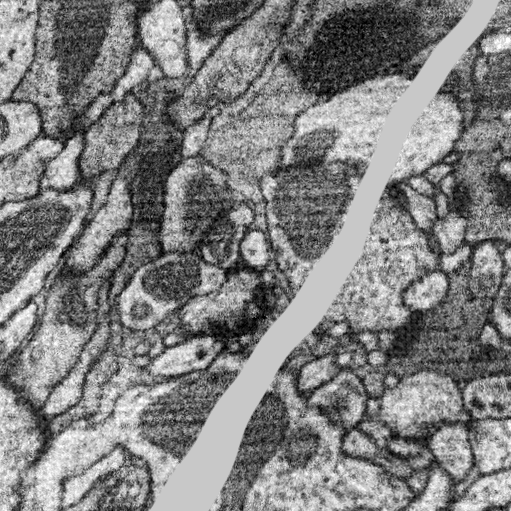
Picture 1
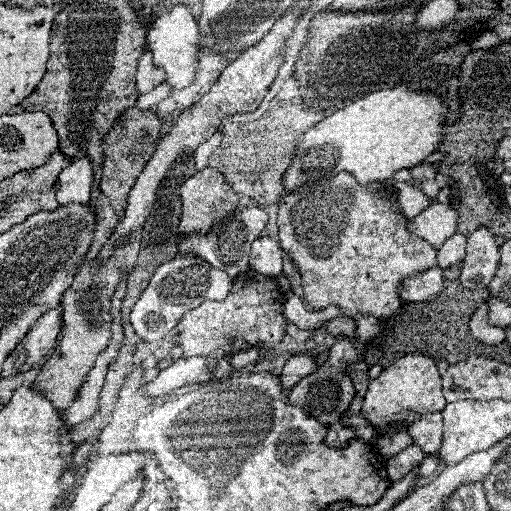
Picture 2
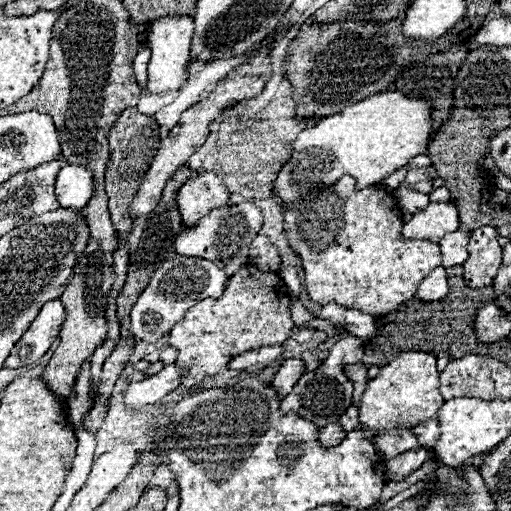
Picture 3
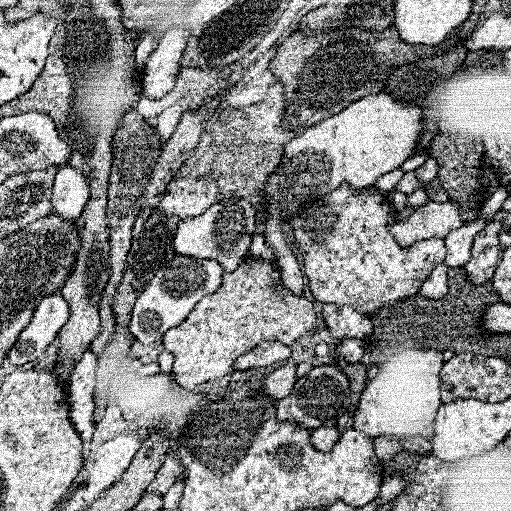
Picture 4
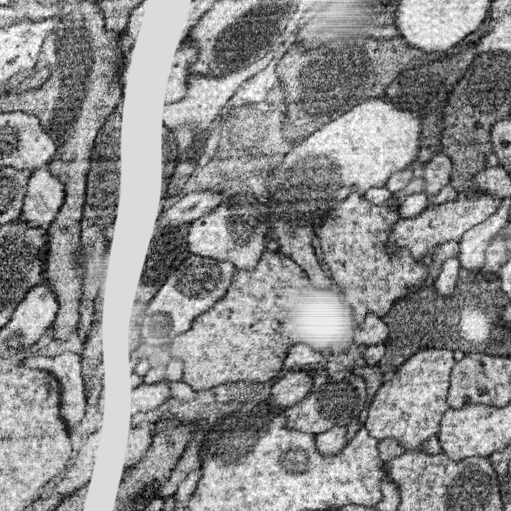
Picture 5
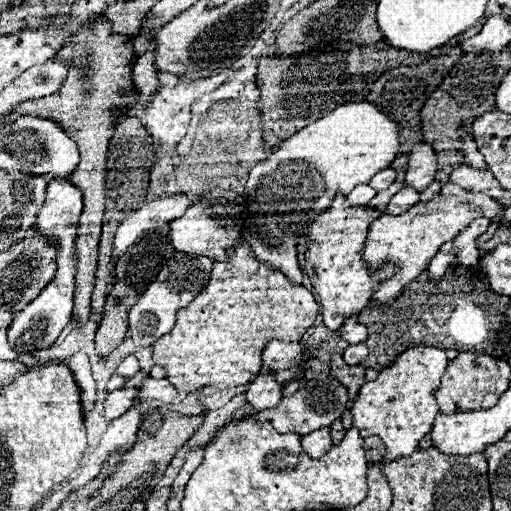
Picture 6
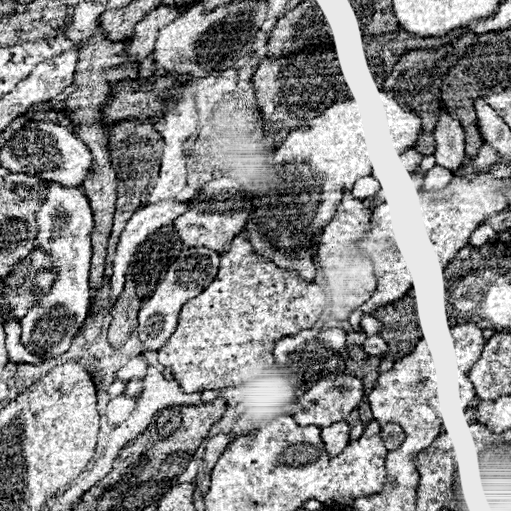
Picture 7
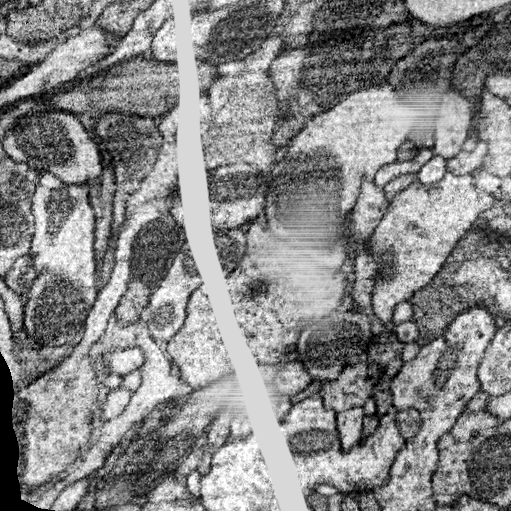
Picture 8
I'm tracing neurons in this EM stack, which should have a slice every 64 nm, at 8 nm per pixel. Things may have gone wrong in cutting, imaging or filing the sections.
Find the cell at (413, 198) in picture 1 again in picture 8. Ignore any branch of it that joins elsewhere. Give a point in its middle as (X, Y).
(453, 118)

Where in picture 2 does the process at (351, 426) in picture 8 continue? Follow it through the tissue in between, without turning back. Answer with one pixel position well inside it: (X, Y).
(338, 437)

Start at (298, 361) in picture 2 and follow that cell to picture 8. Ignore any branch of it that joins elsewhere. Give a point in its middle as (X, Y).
(294, 378)

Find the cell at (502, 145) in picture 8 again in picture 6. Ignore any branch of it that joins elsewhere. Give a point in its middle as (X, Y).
(473, 158)

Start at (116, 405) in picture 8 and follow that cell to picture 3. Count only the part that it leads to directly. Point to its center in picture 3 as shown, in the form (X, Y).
(141, 395)

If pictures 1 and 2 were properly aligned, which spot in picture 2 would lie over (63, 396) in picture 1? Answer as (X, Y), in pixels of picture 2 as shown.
(83, 410)

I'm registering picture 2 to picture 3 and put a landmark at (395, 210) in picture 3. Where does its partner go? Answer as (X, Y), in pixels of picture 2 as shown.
(395, 210)

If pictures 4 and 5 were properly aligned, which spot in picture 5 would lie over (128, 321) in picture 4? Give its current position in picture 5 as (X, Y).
(140, 323)

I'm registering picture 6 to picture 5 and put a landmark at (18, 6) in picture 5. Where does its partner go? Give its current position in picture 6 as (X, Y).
(25, 7)

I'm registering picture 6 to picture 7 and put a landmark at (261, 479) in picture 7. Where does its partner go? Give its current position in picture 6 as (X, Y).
(237, 486)

